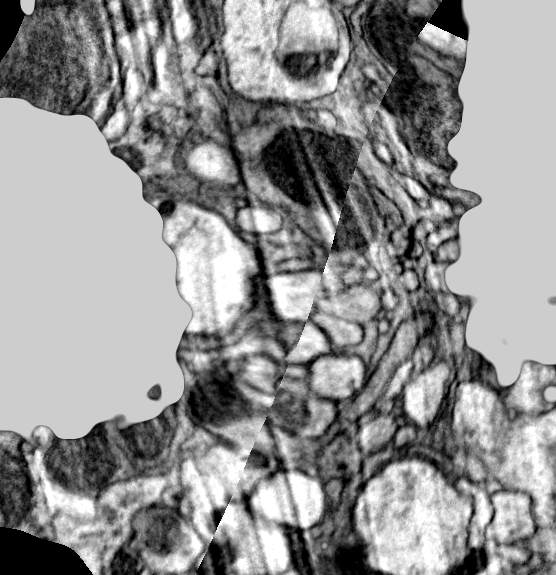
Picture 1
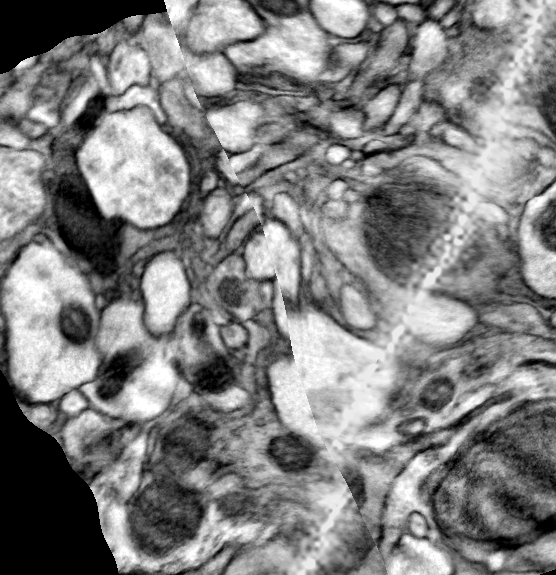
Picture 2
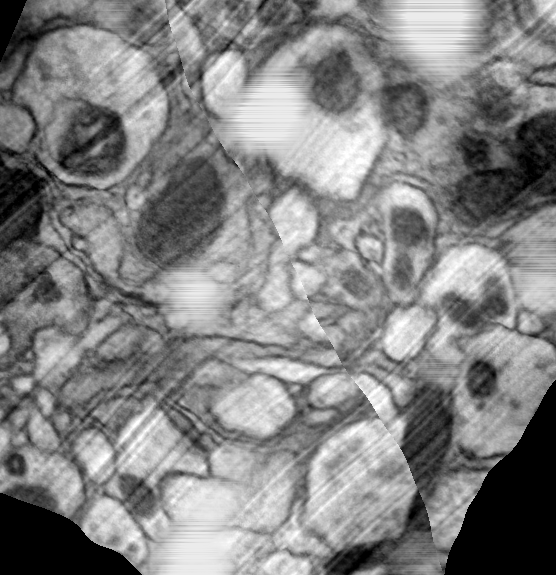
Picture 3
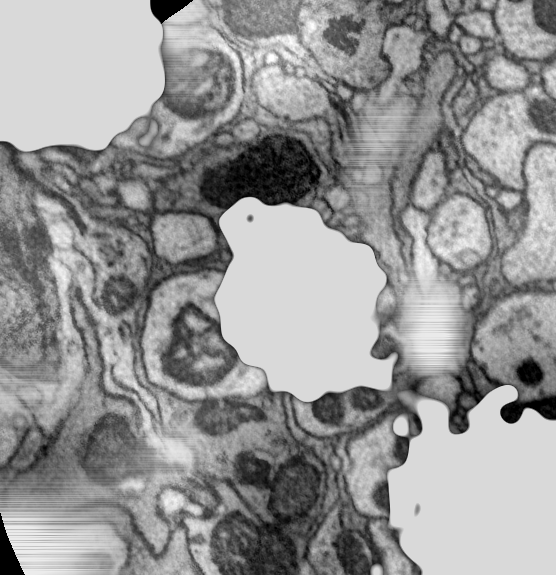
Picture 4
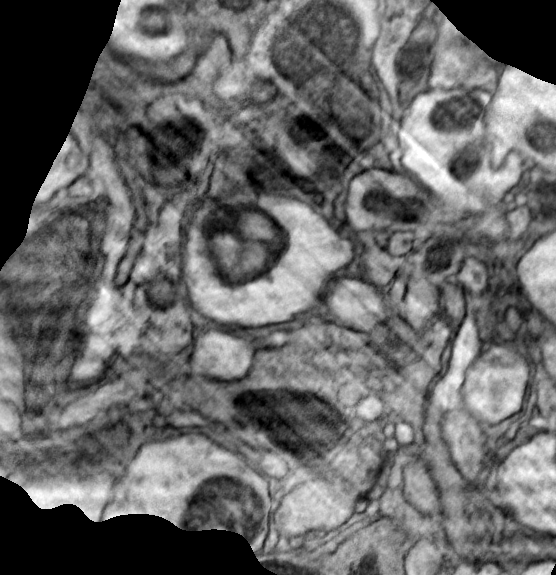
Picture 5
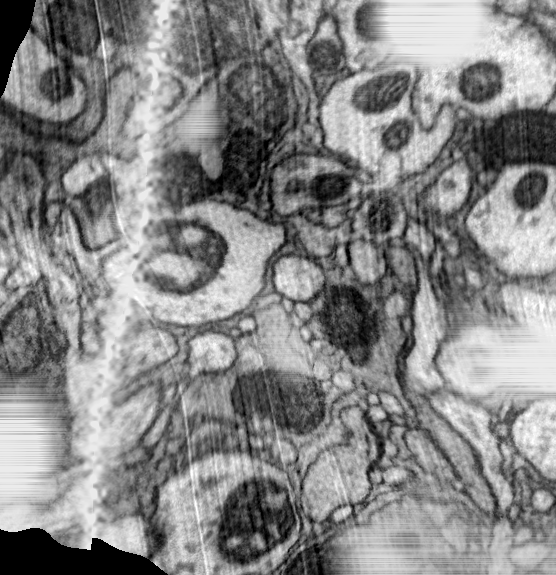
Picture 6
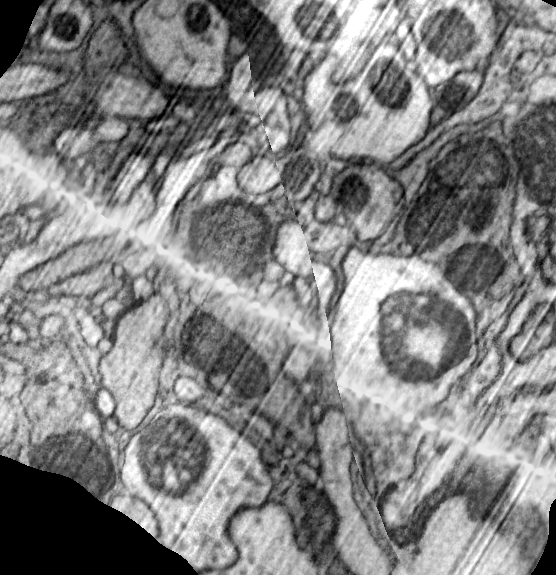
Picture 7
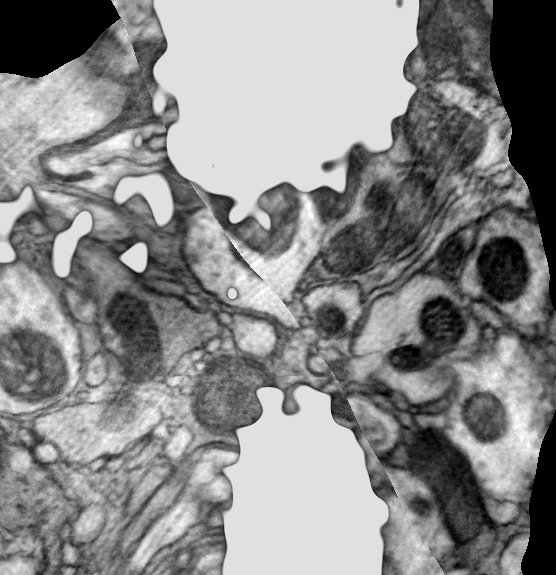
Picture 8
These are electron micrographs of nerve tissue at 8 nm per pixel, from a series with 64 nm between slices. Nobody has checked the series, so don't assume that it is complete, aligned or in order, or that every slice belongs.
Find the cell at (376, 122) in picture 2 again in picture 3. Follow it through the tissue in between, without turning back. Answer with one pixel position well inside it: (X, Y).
(123, 343)

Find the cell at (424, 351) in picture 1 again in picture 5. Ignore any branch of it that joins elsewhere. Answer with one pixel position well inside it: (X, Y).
(467, 440)

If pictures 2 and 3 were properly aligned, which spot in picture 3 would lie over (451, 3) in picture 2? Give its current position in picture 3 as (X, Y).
(14, 379)

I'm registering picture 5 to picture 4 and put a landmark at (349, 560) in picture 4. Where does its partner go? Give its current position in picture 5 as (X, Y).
(413, 47)

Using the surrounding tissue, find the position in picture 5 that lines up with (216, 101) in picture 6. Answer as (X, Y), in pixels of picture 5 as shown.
(306, 105)

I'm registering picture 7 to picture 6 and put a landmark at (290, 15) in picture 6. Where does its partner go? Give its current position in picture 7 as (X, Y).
(507, 87)

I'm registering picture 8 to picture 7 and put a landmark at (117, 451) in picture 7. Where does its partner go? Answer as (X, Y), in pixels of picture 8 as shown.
(11, 421)

